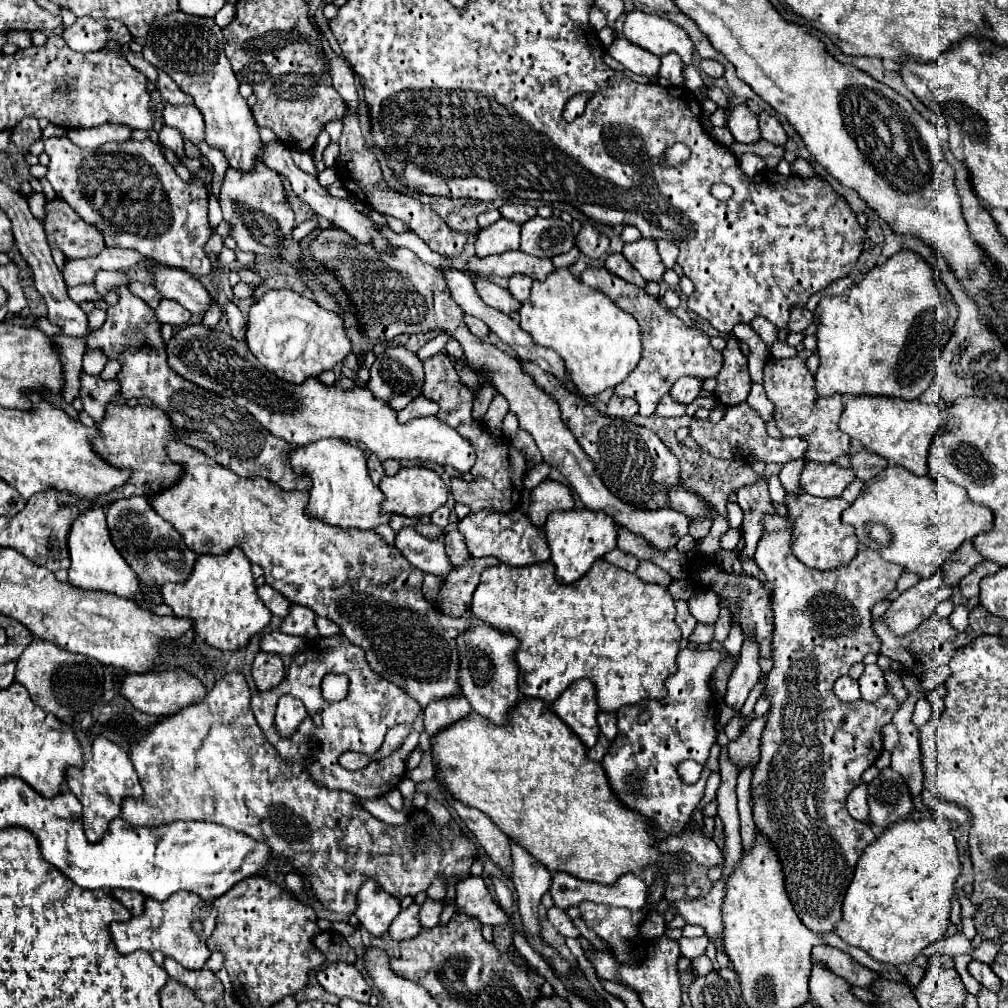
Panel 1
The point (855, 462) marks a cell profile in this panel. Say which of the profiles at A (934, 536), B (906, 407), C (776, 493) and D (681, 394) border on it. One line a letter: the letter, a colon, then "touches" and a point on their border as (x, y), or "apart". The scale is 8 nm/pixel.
A: touches (876, 474)
B: touches (875, 453)
C: apart
D: apart

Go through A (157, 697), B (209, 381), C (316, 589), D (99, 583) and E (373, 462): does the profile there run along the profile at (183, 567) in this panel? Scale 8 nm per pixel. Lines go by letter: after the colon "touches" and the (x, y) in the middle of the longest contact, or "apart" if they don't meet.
A: apart
B: apart
C: touches (172, 525)
D: touches (122, 555)
E: apart

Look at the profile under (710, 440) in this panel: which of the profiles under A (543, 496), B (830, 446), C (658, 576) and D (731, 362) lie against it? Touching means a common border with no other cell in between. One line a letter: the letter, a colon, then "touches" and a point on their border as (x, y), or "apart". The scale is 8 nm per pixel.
A: apart
B: touches (800, 437)
C: apart
D: touches (736, 404)

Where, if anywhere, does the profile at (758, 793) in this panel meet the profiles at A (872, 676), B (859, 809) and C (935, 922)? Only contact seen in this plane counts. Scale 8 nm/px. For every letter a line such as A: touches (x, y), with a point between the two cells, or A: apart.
A: touches (877, 697)
B: touches (848, 810)
C: touches (852, 879)

